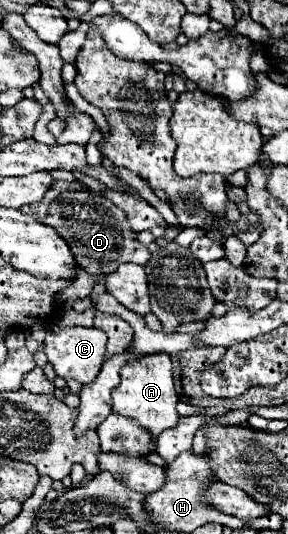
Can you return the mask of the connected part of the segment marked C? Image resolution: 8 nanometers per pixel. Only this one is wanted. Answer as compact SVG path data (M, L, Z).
M53 327L47 331L45 335L45 355L47 355L47 361L53 365L55 373L59 377L63 377L65 381L69 379L75 379L79 383L91 383L103 361L105 361L105 343L107 343L107 337L105 333L97 331L95 327Z

